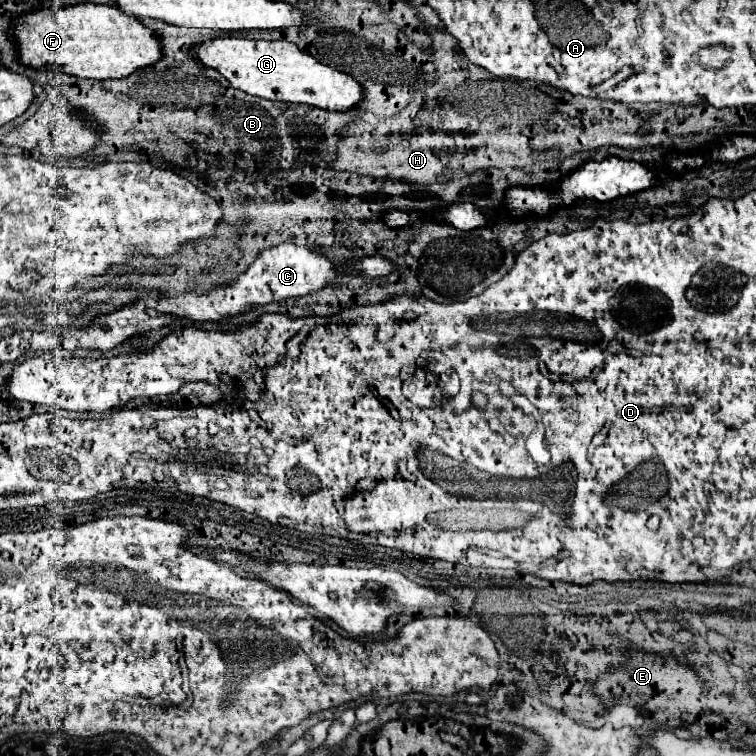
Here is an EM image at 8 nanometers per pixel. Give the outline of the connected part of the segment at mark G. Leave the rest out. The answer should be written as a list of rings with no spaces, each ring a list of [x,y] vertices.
[[[217,38],[197,44],[195,58],[219,70],[235,88],[267,100],[309,104],[323,110],[347,112],[353,110],[365,96],[363,86],[345,72],[339,72],[317,58],[301,52],[287,40],[249,40],[249,38]]]

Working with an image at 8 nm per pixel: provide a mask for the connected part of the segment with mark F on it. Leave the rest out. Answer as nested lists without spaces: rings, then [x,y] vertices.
[[[77,4],[55,12],[31,12],[31,16],[23,16],[19,32],[15,32],[15,42],[23,64],[57,68],[71,76],[93,80],[125,78],[163,58],[159,36],[137,16],[127,14],[117,6],[99,4]]]

